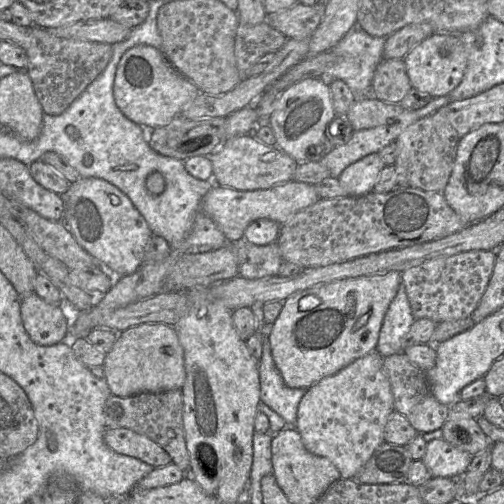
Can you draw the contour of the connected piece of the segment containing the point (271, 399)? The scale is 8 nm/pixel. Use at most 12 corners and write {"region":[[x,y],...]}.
{"region":[[265,321],[258,364],[260,402],[294,427],[307,389],[284,383],[272,357]]}

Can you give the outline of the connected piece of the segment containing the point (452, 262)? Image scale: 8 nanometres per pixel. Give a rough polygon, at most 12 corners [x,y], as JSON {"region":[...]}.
{"region":[[496,252],[440,257],[401,273],[415,319],[471,317]]}

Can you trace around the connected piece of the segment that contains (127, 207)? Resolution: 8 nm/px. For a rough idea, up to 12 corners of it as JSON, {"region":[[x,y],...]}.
{"region":[[99,178],[64,197],[64,226],[117,277],[144,262],[152,232]]}

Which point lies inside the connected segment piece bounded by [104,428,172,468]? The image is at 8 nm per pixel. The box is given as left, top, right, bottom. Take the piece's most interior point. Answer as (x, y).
(124, 441)

